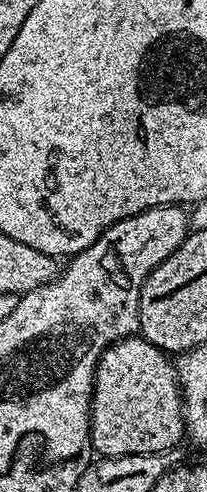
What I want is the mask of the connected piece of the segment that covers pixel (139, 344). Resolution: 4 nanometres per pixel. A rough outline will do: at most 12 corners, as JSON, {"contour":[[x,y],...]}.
{"contour":[[115,341],[92,384],[100,457],[186,437],[173,358]]}

